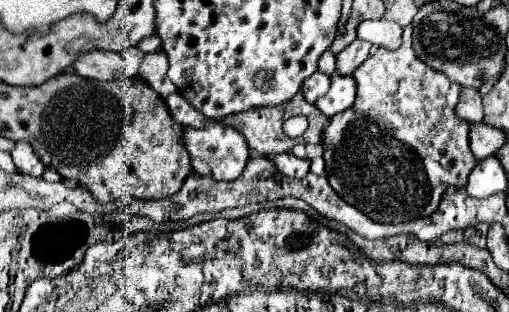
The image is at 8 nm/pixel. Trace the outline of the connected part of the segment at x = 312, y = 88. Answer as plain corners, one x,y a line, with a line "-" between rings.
317,70
317,72
313,72
313,74
303,82
301,92
303,92
303,96
305,96
305,100
307,100
309,104
315,104
315,100
327,92
329,84
331,84
331,82
329,82
329,76
325,76
323,72

